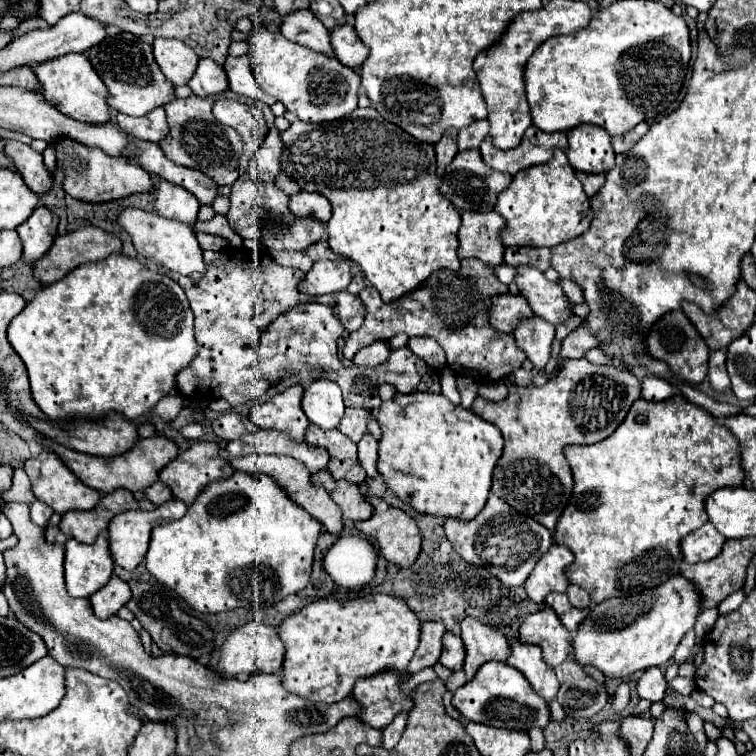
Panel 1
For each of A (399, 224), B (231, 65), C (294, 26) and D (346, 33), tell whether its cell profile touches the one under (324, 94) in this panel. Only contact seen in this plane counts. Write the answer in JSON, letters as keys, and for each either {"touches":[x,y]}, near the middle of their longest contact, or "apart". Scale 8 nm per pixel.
{"A":{"touches":[328,120]},"B":{"touches":[256,80]},"C":{"touches":[305,45]},"D":{"touches":[344,64]}}

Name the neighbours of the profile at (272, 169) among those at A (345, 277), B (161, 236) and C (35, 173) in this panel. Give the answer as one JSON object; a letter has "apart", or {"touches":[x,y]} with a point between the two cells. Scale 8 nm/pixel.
{"A":"apart","B":"apart","C":"apart"}

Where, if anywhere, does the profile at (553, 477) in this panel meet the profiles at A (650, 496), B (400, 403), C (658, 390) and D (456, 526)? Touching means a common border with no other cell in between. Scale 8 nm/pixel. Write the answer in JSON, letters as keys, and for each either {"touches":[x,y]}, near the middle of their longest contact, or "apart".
{"A":{"touches":[586,444]},"B":{"touches":[502,439]},"C":{"touches":[641,390]},"D":{"touches":[520,512]}}

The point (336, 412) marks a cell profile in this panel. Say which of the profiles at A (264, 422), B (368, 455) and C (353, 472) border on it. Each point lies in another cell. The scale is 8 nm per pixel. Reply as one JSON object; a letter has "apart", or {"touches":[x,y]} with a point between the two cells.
{"A":{"touches":[302,408]},"B":"apart","C":{"touches":[321,427]}}

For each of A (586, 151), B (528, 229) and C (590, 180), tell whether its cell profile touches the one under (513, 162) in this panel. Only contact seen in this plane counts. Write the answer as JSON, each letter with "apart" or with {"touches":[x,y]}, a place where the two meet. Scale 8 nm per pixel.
{"A":{"touches":[567,141]},"B":{"touches":[540,163]},"C":"apart"}

